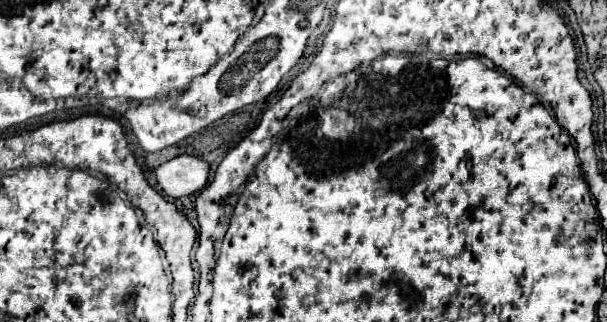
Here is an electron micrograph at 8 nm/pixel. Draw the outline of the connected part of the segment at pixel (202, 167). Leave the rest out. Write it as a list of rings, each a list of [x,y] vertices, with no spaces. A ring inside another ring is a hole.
[[[179,155],[157,167],[157,181],[169,197],[185,197],[201,191],[209,179],[209,163],[193,157]]]

